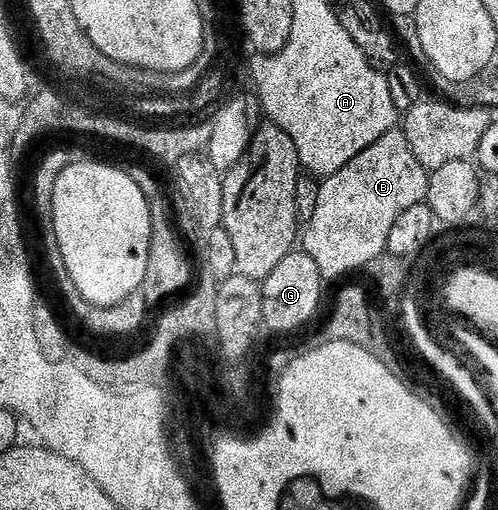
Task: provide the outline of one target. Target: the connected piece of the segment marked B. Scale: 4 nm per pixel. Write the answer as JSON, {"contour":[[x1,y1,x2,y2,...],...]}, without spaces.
{"contour":[[403,129,391,130,386,132,386,136,369,142,366,152,353,153,341,166,344,167,337,174,330,175,321,184,320,191,316,194,312,219,308,222,308,231,305,234,303,231,302,234,303,253,309,254,314,264,318,264,318,272,324,280,340,278,351,270,363,271,370,260,387,251,394,220,398,220,398,216,402,216,406,208,419,206,428,197,429,171,418,164,414,152,410,152,410,144]]}

